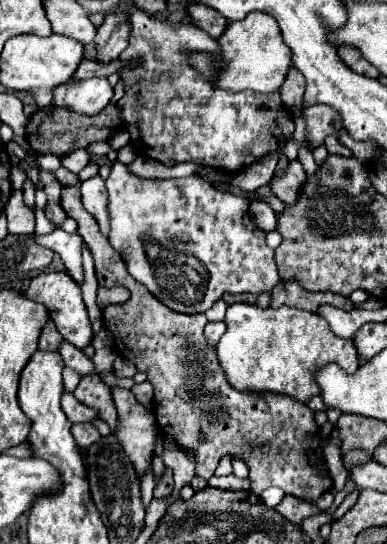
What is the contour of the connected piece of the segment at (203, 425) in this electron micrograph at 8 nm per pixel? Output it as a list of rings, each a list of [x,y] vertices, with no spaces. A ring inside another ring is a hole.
[[[63,185],[61,187],[61,207],[65,209],[67,217],[73,217],[79,225],[77,233],[83,237],[83,241],[87,243],[93,259],[95,259],[95,275],[101,287],[111,289],[115,285],[121,285],[125,289],[129,289],[131,297],[125,303],[115,303],[115,305],[107,305],[103,307],[103,319],[105,319],[105,327],[113,333],[113,341],[115,347],[119,349],[119,355],[123,355],[125,359],[129,359],[137,371],[145,371],[149,383],[155,389],[155,417],[159,423],[159,431],[171,439],[175,439],[175,443],[183,449],[189,449],[195,453],[197,459],[197,475],[203,479],[213,477],[213,471],[219,463],[219,459],[223,455],[235,455],[241,457],[247,467],[249,467],[249,475],[251,475],[251,489],[261,495],[261,491],[265,491],[267,487],[281,487],[285,493],[301,497],[305,501],[317,501],[317,497],[325,491],[331,489],[333,481],[329,477],[321,477],[313,467],[309,467],[307,463],[307,451],[309,449],[321,449],[325,445],[325,441],[313,441],[315,431],[319,429],[315,419],[313,419],[313,411],[295,401],[293,397],[287,395],[259,395],[259,393],[251,393],[251,391],[235,391],[235,387],[229,385],[229,381],[223,375],[223,369],[219,367],[219,361],[215,359],[215,349],[207,347],[205,339],[203,339],[203,327],[207,323],[205,315],[183,315],[177,311],[171,311],[169,307],[163,307],[163,303],[159,303],[149,291],[147,287],[143,287],[139,281],[135,281],[121,255],[111,247],[111,243],[107,241],[107,237],[101,235],[93,215],[89,215],[81,203],[81,195],[79,195],[79,187],[71,187],[71,185]],[[199,431],[203,431],[207,435],[205,441],[199,441]]]

